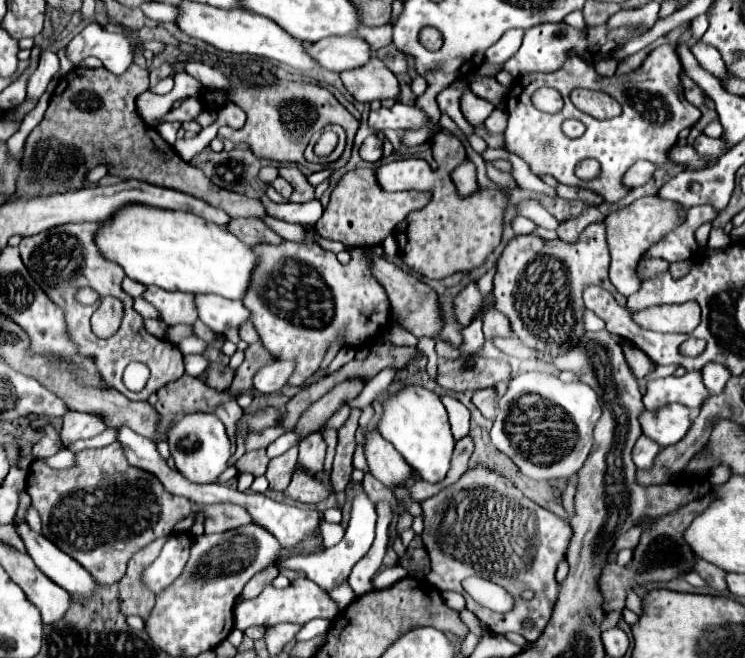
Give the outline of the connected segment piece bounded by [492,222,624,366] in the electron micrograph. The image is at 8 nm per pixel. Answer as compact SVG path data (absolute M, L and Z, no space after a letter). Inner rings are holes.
M602 222L588 226L578 242L542 240L536 234L516 236L504 248L496 266L494 308L510 320L514 336L536 352L536 360L550 366L554 358L576 346L586 332L584 286L602 286L624 306L624 296L608 280L608 264L610 254Z

